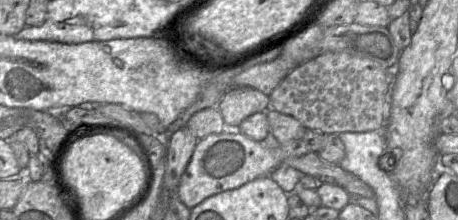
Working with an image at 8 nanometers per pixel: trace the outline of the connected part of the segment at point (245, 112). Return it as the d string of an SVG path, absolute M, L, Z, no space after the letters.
M250 87L231 88L223 95L217 108L227 125L239 127L252 114L270 109L270 100L269 96Z

